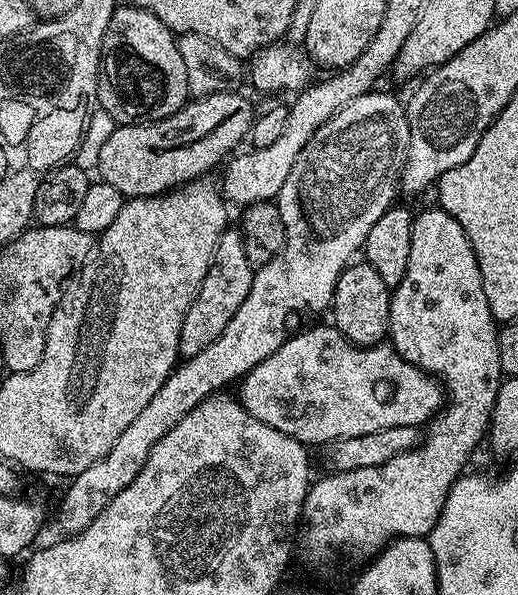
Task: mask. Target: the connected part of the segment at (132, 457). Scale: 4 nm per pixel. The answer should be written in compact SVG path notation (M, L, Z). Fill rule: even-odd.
M372 91L365 95L357 95L357 99L353 99L353 103L345 103L345 107L341 107L341 111L337 111L337 115L333 115L333 119L329 119L321 127L317 127L313 139L309 139L309 143L305 143L301 155L297 155L293 167L289 167L289 176L285 178L285 183L281 187L277 198L277 204L281 211L281 223L285 223L285 235L287 236L283 244L283 250L269 263L265 263L261 268L255 270L253 287L249 287L249 295L245 295L245 303L241 303L241 307L237 307L237 315L233 315L233 319L229 319L229 327L225 327L225 331L221 331L221 335L217 339L213 339L213 343L209 343L209 347L205 347L205 351L197 351L197 355L180 360L176 364L175 368L171 370L171 374L165 379L165 383L161 383L161 391L157 391L157 395L153 395L153 399L149 399L148 405L142 409L141 415L137 415L137 419L133 419L133 423L129 423L129 427L125 427L125 432L121 434L121 439L117 439L117 443L113 443L113 451L109 451L109 455L105 455L105 459L97 459L97 463L93 463L93 467L89 467L85 471L78 473L77 476L70 478L68 485L71 486L64 491L63 498L59 501L59 525L64 529L64 534L74 535L85 531L85 527L89 527L89 523L93 523L93 519L97 519L97 515L101 515L101 511L105 511L108 503L119 495L133 479L137 479L141 467L145 465L145 459L149 457L149 451L153 451L156 443L167 435L169 431L173 431L173 427L177 427L177 423L181 423L181 419L193 407L200 405L202 401L212 396L216 391L226 390L223 388L230 381L235 383L246 377L250 369L257 367L257 363L269 359L269 355L277 352L286 343L288 337L292 336L291 316L294 313L319 313L322 309L324 312L330 306L335 294L337 279L343 274L343 270L356 260L357 254L362 250L370 229L373 228L373 223L377 223L377 219L381 219L381 215L385 215L385 211L396 204L395 192L398 194L401 189L403 161L407 157L407 144L409 143L409 119L402 100L398 101L397 98L390 97L387 93L379 92Z

